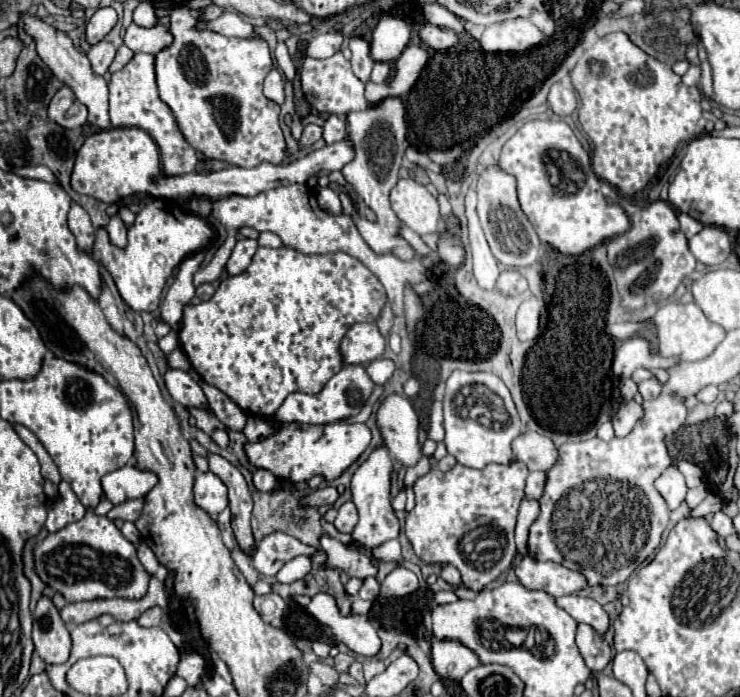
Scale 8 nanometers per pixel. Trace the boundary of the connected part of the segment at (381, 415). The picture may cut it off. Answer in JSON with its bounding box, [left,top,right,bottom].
[376,394,424,466]

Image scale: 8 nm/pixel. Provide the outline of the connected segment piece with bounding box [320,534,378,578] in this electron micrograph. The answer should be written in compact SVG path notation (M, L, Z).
M322 534L320 536L320 544L326 552L326 562L324 568L340 568L344 570L348 576L356 576L356 578L368 578L368 576L376 576L378 574L378 564L368 558L364 552L360 550L350 550L346 548L340 540L336 540L330 534Z

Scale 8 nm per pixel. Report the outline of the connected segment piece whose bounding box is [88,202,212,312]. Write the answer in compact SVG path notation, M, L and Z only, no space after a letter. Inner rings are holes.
M156 202L144 204L136 212L134 224L128 228L128 244L118 248L110 242L106 228L96 230L96 240L88 256L102 264L114 278L116 288L122 300L136 312L156 312L160 306L162 290L172 276L174 268L194 252L204 250L212 240L212 228L206 220L196 214L174 216L166 208L160 208Z

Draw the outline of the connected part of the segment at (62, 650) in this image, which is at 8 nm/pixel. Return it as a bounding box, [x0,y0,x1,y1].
[32,596,72,664]

